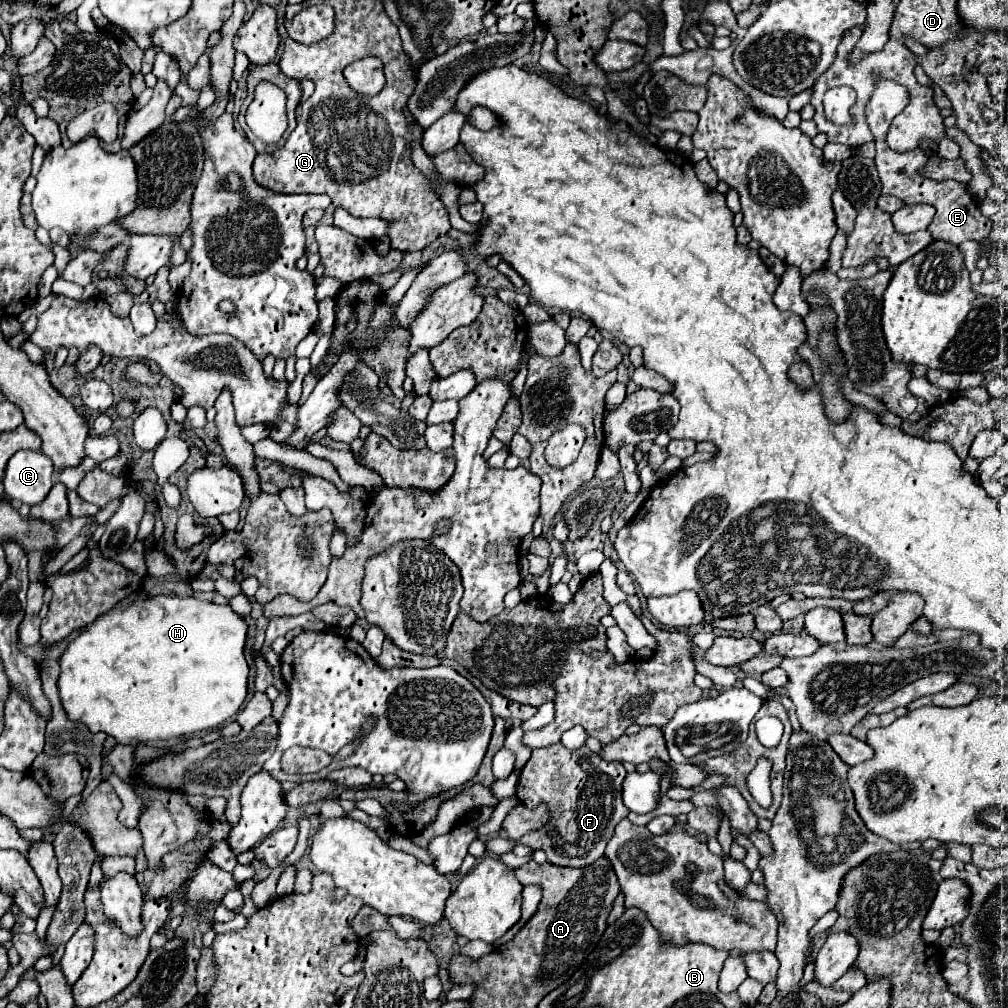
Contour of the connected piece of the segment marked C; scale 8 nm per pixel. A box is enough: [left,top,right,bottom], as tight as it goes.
[3,450,53,506]

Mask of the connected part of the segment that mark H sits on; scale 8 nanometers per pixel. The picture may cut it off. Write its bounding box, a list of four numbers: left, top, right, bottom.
[57,596,249,744]

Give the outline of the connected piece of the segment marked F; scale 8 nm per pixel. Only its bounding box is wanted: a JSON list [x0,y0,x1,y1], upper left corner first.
[517,742,629,868]

